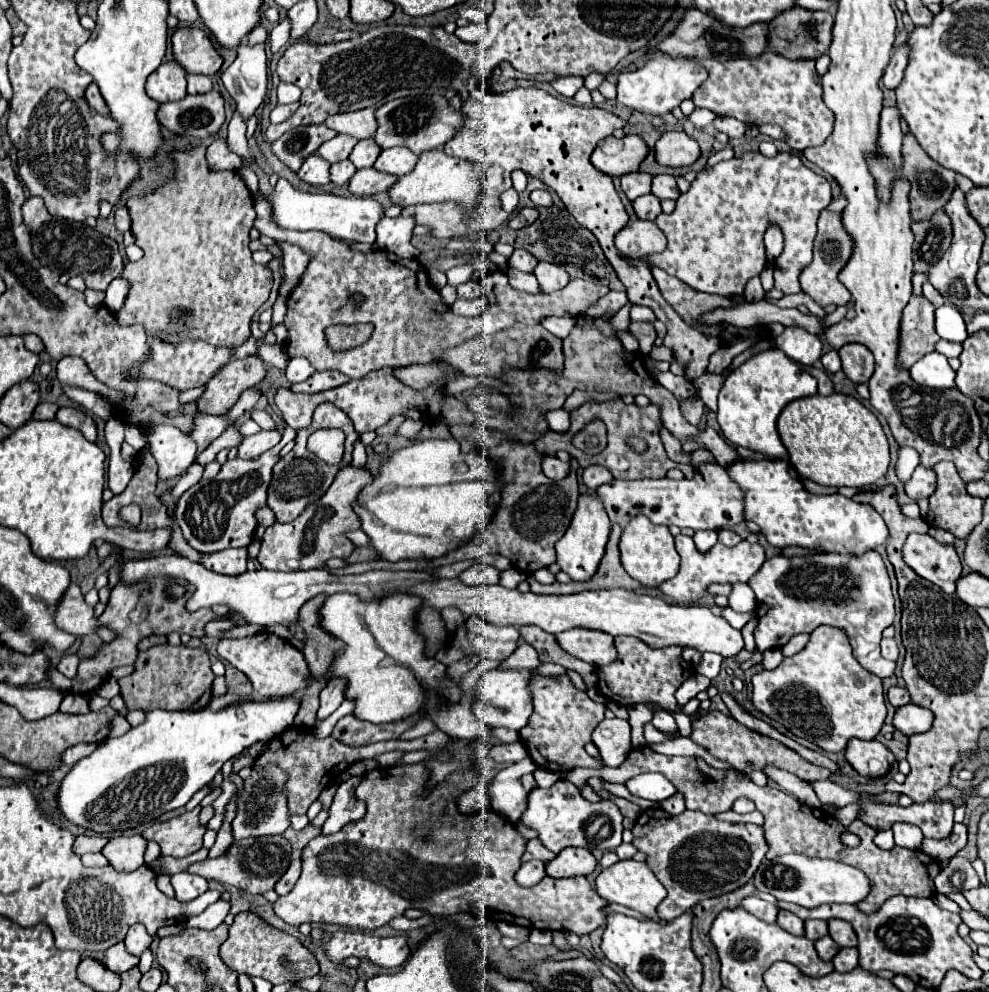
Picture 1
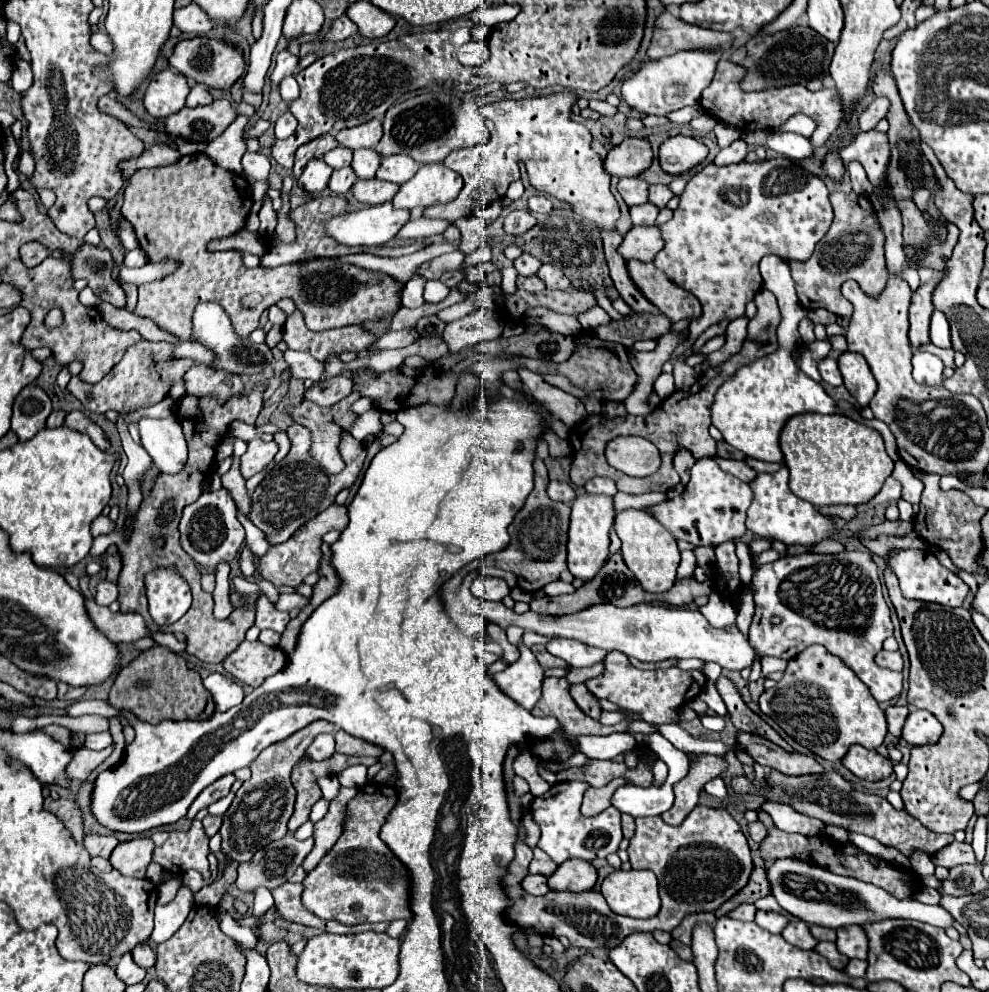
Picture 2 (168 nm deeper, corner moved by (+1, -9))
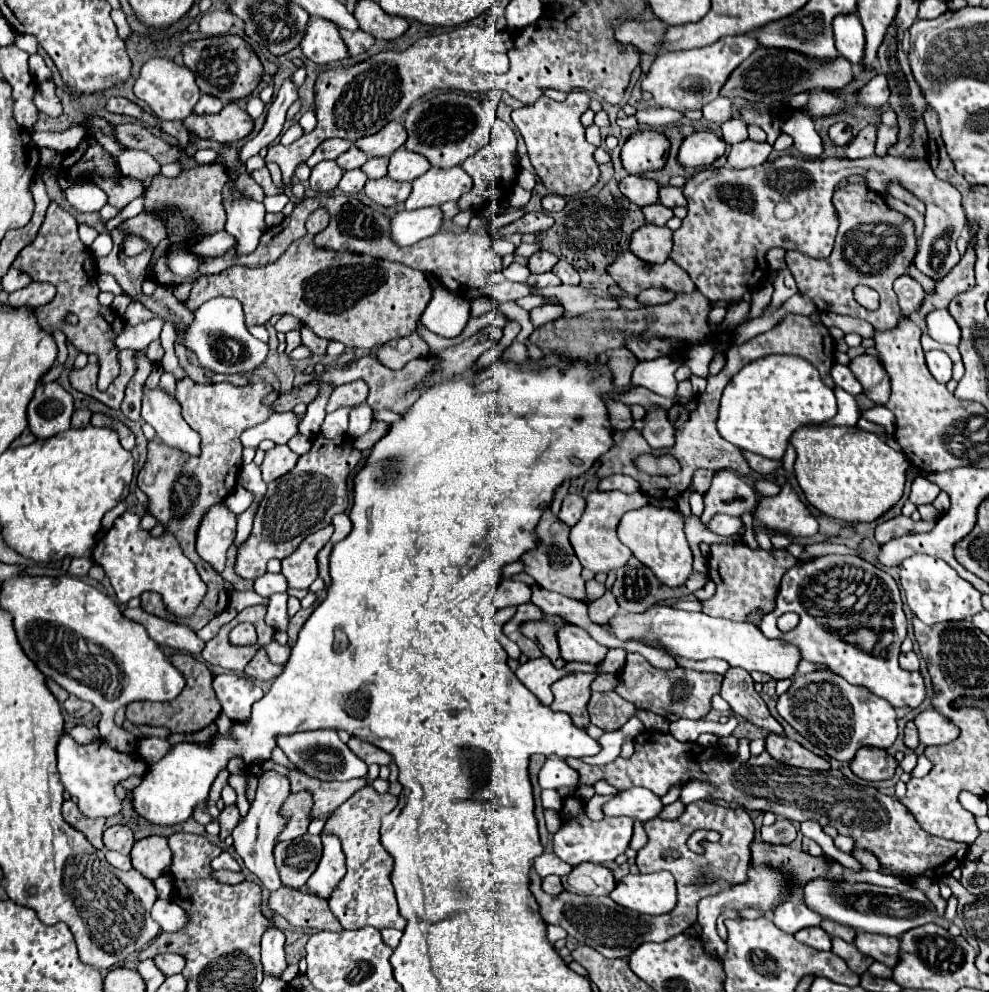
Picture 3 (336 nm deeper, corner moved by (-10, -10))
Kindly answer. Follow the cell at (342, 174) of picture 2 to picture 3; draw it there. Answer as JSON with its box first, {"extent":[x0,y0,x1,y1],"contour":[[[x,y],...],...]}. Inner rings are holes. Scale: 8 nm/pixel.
{"extent":[338,170,368,194],"contour":[[[348,170],[348,172],[344,172],[338,188],[346,194],[358,194],[358,192],[362,192],[366,180],[368,180],[368,176],[362,170]]]}

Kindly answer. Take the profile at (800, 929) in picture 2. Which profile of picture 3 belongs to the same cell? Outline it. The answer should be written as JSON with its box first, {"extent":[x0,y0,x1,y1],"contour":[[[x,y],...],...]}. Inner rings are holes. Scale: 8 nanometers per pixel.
{"extent":[794,926,832,950],"contour":[[[820,926],[804,928],[804,930],[796,932],[794,938],[798,938],[802,944],[806,944],[806,946],[810,946],[810,948],[816,948],[816,950],[830,950],[830,948],[832,948],[830,936],[828,936]]]}

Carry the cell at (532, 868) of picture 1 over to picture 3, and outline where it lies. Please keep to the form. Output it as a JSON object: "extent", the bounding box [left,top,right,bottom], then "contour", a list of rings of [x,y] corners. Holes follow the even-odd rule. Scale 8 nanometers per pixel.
{"extent":[542,876,564,896],"contour":[[[546,876],[542,880],[542,890],[546,894],[552,894],[552,896],[558,896],[564,888],[562,888],[562,882],[560,882],[560,876]]]}

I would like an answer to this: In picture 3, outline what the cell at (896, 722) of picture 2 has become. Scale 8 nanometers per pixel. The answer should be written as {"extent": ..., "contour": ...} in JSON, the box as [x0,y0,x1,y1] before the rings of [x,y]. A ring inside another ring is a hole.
{"extent":[904,722,920,750],"contour":[[[908,722],[906,724],[906,730],[904,730],[904,744],[910,748],[910,750],[914,750],[920,742],[918,742],[918,730],[916,730],[916,726],[914,726],[914,722]]]}

